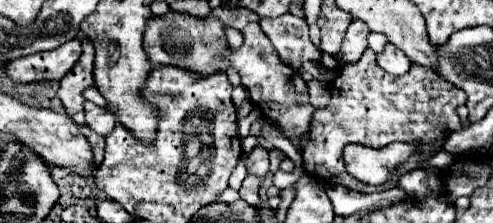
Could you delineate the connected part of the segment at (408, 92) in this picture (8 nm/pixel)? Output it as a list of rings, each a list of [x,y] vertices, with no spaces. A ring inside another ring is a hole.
[[[367,49],[359,63],[343,65],[331,87],[331,103],[313,113],[311,139],[303,149],[305,169],[323,185],[343,185],[359,193],[385,189],[365,185],[345,171],[341,153],[347,143],[381,149],[389,143],[417,141],[419,151],[410,158],[424,159],[419,158],[424,155],[428,159],[441,147],[445,135],[463,127],[459,115],[455,113],[455,109],[465,103],[465,93],[461,89],[435,77],[433,69],[421,65],[413,65],[405,75],[389,75],[377,65],[373,49]]]

